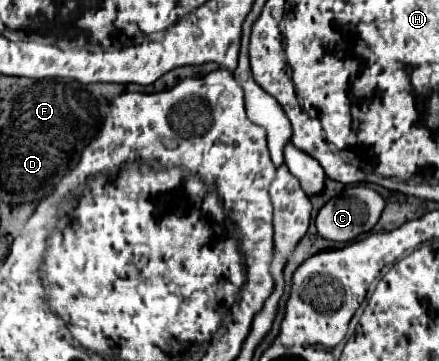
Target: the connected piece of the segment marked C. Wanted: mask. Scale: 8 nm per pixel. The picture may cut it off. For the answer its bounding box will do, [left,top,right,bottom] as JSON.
[315,186,385,242]

